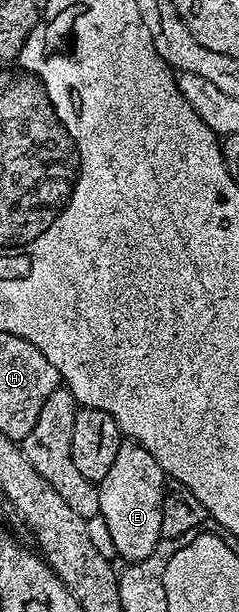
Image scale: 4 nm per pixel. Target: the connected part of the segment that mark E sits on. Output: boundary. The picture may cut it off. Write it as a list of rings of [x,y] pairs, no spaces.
[[[123,441],[108,477],[97,484],[100,493],[98,514],[108,521],[108,533],[112,533],[112,543],[116,545],[116,556],[127,564],[144,561],[148,553],[156,549],[162,540],[160,517],[162,516],[162,494],[166,492],[168,477],[156,465],[156,457],[148,453],[140,444]]]

